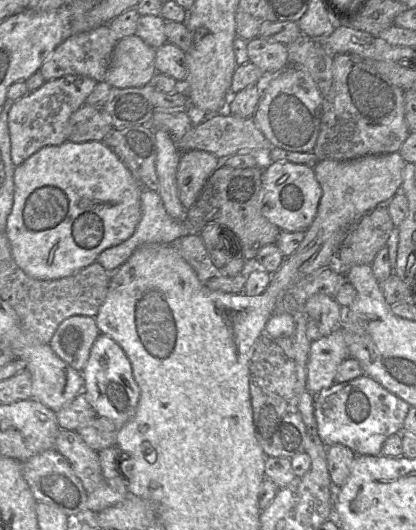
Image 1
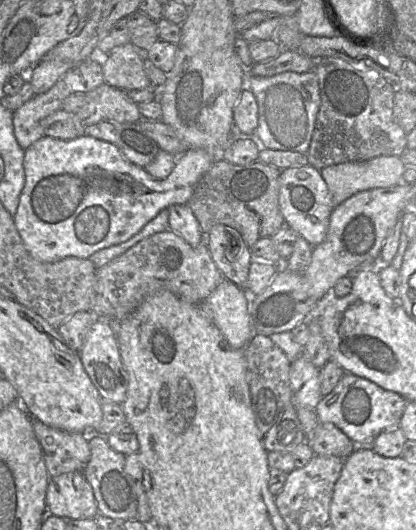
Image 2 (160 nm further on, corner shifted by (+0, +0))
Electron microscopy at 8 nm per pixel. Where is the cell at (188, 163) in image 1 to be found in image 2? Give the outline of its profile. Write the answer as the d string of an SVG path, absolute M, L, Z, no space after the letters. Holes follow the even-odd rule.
M85 134L70 140L44 136L25 151L25 185L14 222L27 250L41 262L53 263L66 257L89 258L103 248L127 241L160 211L172 205L187 204L196 184L215 159L203 149L188 149L177 157L170 175L158 180L146 169L127 161L113 143Z

